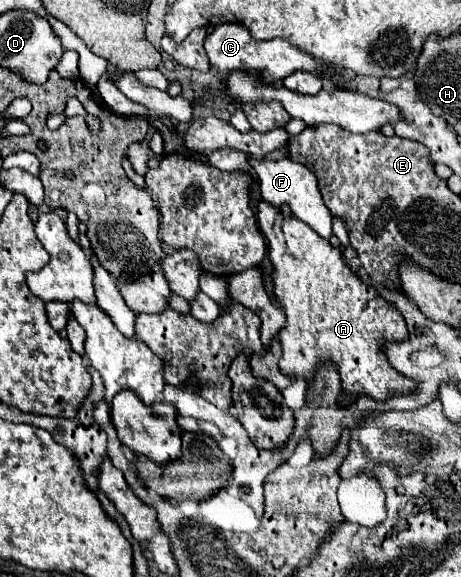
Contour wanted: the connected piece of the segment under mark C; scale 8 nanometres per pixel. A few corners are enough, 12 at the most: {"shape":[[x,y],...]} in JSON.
{"shape":[[241,24],[217,26],[205,52],[219,78],[263,70],[279,82],[295,70],[321,72],[285,40],[255,40]]}

